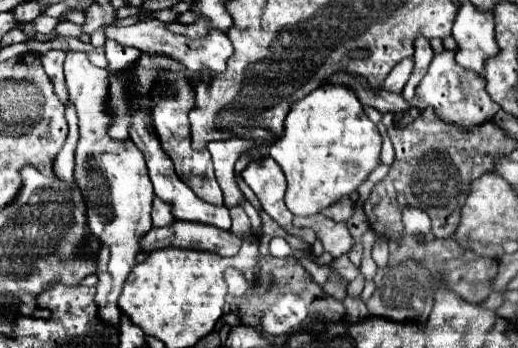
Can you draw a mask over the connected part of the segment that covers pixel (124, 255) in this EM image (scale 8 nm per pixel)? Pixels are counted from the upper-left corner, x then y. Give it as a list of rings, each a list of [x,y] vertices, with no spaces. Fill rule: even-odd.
[[[66,51],[64,75],[66,75],[66,85],[68,85],[70,99],[74,101],[76,111],[78,111],[78,119],[80,119],[80,141],[78,141],[78,149],[76,149],[74,177],[76,177],[78,187],[82,189],[82,195],[84,195],[86,205],[88,205],[88,229],[100,241],[100,249],[98,249],[98,285],[96,285],[96,289],[98,289],[98,293],[96,293],[98,317],[100,317],[100,321],[104,325],[120,329],[118,297],[122,293],[122,287],[124,287],[130,271],[136,265],[136,255],[140,253],[140,239],[152,229],[152,221],[150,221],[152,199],[154,199],[152,181],[148,177],[148,169],[146,169],[144,157],[142,157],[142,153],[138,153],[134,143],[122,145],[122,143],[110,141],[106,137],[106,129],[112,123],[112,117],[106,113],[106,93],[108,93],[110,71],[92,65],[88,55],[82,53],[82,51]],[[86,161],[92,165],[90,169],[94,169],[88,175],[84,173],[84,169],[86,169],[84,163]]]

